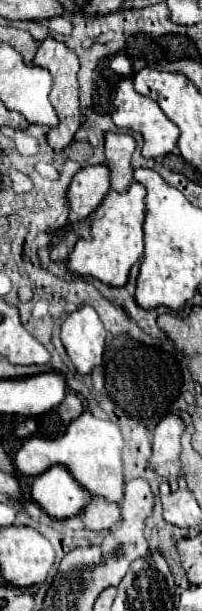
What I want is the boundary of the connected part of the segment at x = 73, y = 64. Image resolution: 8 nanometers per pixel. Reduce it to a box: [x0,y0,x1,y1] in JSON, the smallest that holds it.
[33,38,81,152]

